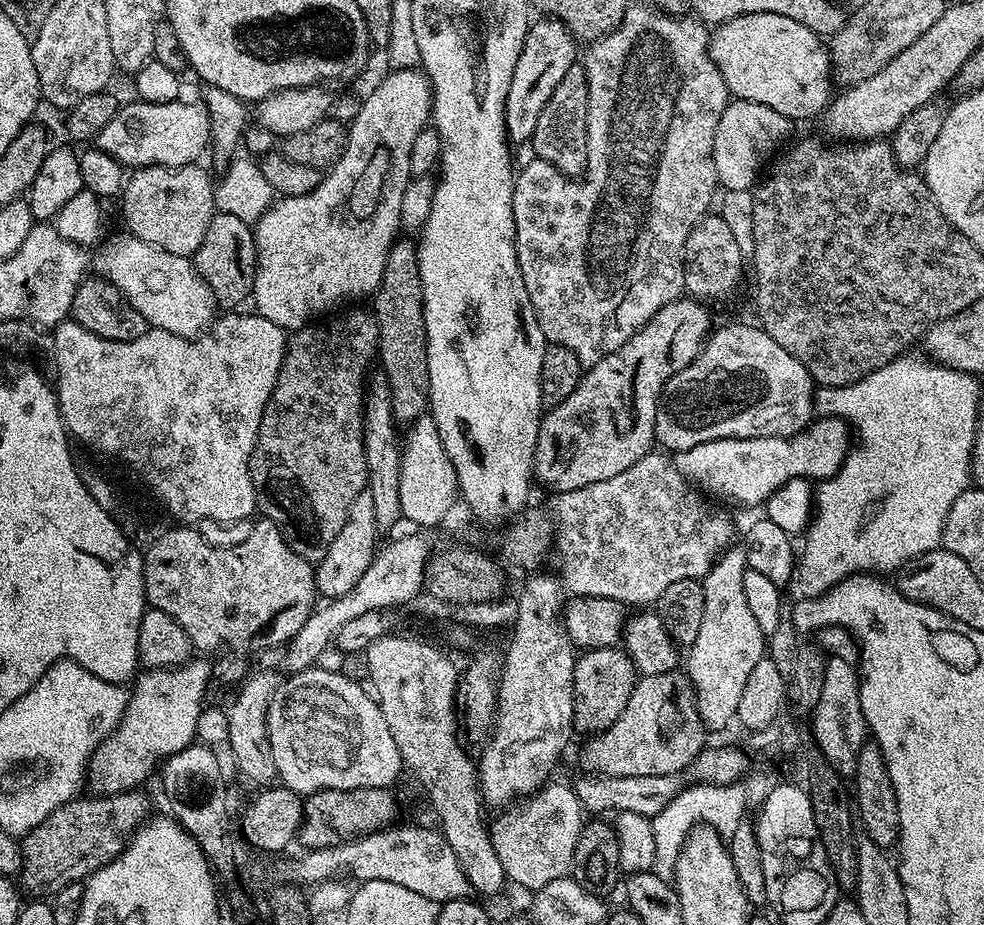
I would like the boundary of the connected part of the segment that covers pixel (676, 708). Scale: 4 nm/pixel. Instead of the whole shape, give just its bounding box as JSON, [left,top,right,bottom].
[580,671,706,776]

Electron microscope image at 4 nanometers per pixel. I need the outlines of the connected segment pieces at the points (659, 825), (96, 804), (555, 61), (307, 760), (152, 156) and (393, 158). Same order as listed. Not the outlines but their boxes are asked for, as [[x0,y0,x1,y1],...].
[[651,783,748,881],[19,790,149,894],[504,18,578,145],[266,666,404,794],[95,98,212,170],[250,68,432,330]]

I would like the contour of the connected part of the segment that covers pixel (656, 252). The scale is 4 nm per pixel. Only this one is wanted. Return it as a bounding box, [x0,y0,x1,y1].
[512,3,730,369]

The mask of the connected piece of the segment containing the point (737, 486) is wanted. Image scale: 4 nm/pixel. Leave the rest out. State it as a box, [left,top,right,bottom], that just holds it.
[674,416,849,505]

